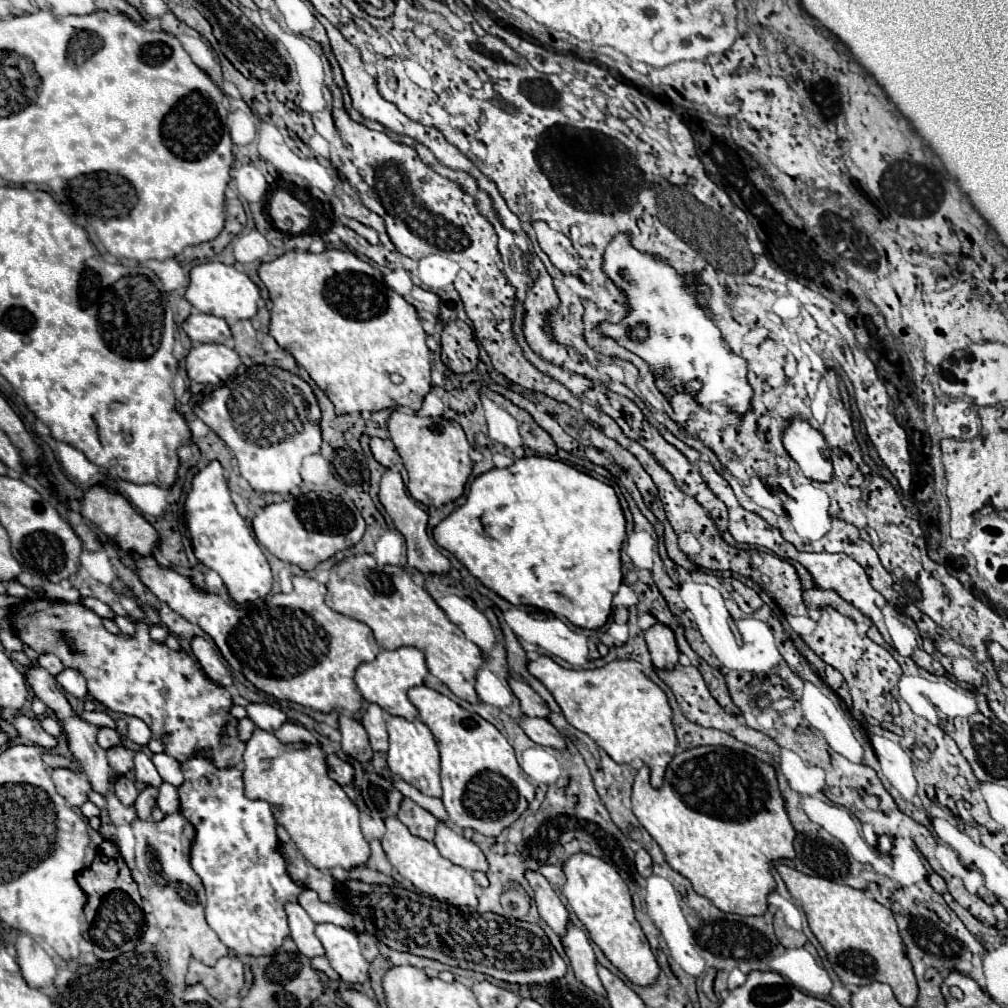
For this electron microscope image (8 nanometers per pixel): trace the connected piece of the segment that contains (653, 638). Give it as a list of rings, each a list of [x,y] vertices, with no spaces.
[[[655,623],[645,631],[645,641],[657,669],[673,669],[679,661],[679,649],[675,643],[675,635],[667,625]]]

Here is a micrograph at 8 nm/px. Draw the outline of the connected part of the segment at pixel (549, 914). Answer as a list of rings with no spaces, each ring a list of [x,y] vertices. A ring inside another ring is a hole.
[[[525,871],[525,879],[529,881],[531,889],[535,891],[535,903],[539,909],[541,919],[557,933],[563,935],[565,933],[565,925],[569,921],[569,913],[565,909],[565,905],[561,903],[559,895],[555,893],[555,889],[549,885],[549,881],[539,873],[539,871]]]

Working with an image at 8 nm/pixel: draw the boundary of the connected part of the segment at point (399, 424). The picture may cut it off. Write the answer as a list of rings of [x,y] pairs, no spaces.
[[[395,409],[387,427],[389,437],[409,473],[407,489],[415,501],[429,507],[441,507],[463,495],[473,461],[469,457],[471,445],[459,423],[445,417],[419,417],[413,411]]]

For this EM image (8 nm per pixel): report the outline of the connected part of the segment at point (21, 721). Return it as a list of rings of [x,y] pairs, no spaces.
[[[19,715],[19,717],[15,717],[13,727],[19,731],[19,735],[21,735],[23,739],[29,739],[29,741],[35,743],[35,745],[41,745],[41,747],[47,747],[47,749],[57,747],[57,737],[49,735],[49,733],[41,727],[41,723],[39,723],[37,717]]]

